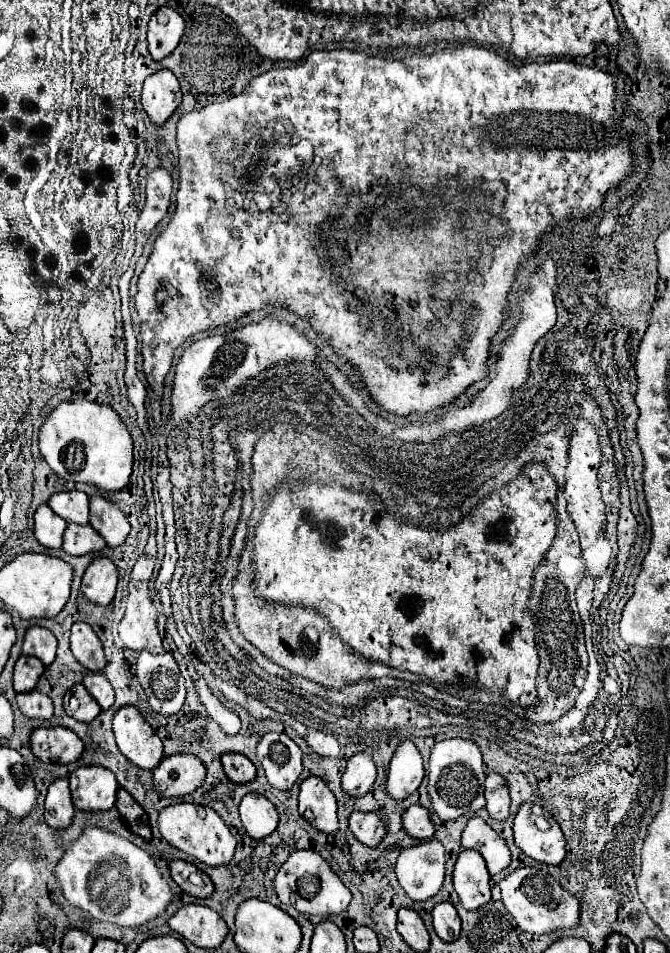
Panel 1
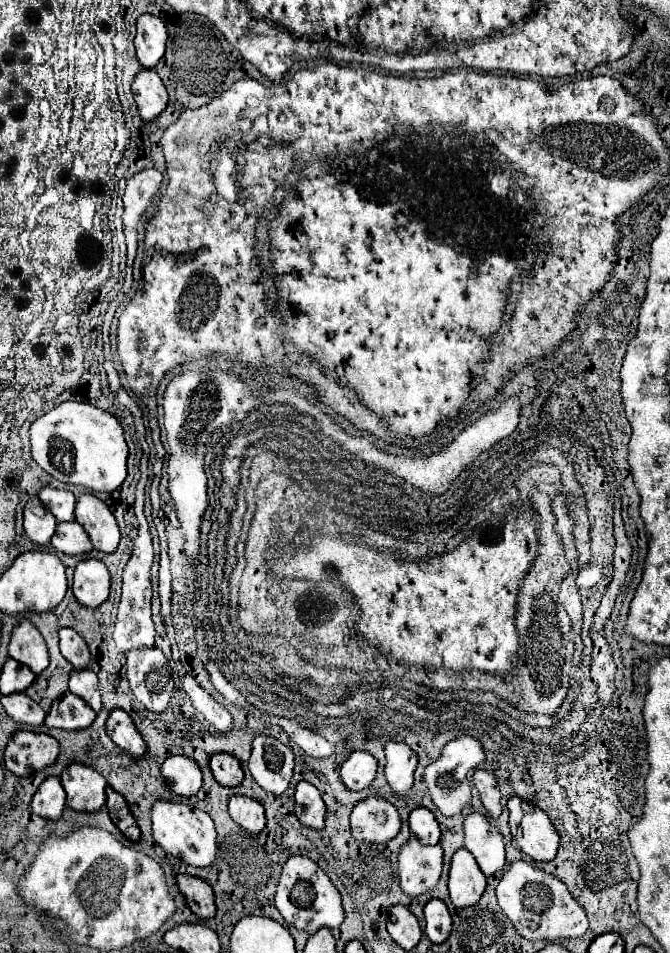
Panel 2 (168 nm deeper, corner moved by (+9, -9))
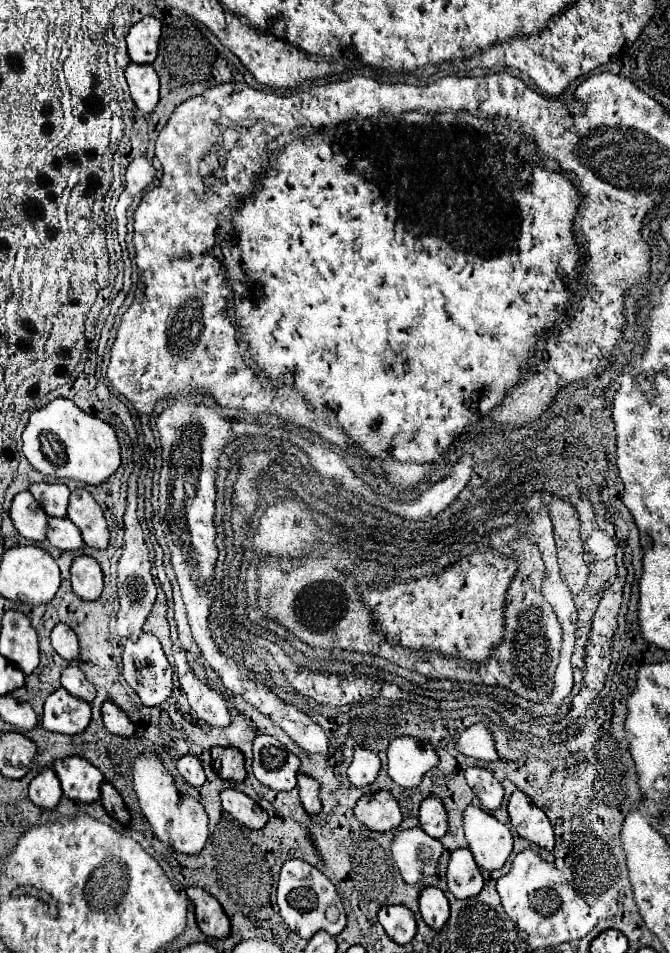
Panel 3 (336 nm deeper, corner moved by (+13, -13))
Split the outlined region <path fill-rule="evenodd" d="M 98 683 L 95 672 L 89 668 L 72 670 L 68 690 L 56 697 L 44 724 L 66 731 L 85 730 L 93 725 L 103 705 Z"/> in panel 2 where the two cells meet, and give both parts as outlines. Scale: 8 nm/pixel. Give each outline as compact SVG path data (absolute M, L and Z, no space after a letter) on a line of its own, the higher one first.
M85 668L83 670L72 670L67 685L72 694L82 698L95 712L99 713L103 704L98 683L99 680L95 672Z
M69 690L59 695L47 712L44 724L48 728L62 730L85 730L94 723L97 712L86 704L82 698L72 694Z

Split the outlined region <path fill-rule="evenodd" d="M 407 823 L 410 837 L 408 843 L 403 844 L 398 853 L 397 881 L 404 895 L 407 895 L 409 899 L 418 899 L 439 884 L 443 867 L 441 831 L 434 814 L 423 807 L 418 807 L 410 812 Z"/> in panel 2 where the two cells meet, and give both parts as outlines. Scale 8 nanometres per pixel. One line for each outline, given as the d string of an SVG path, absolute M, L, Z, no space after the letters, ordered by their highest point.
M418 807L408 816L409 833L422 845L436 845L441 841L441 831L434 814L427 808Z
M413 835L403 844L397 859L397 881L409 899L418 899L439 884L443 867L441 843L422 845Z

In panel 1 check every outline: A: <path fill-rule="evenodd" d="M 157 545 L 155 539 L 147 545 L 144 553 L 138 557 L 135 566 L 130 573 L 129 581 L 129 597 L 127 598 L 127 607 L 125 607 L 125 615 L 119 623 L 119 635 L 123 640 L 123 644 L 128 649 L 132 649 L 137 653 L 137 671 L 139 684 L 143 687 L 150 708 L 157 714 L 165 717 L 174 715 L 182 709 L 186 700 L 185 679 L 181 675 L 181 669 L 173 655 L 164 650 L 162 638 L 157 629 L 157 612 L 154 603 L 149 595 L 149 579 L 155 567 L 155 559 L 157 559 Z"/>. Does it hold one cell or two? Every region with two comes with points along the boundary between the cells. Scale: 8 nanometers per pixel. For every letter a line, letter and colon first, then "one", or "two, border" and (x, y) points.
A: two, border (163, 651), (154, 653), (147, 648), (142, 648), (137, 653)

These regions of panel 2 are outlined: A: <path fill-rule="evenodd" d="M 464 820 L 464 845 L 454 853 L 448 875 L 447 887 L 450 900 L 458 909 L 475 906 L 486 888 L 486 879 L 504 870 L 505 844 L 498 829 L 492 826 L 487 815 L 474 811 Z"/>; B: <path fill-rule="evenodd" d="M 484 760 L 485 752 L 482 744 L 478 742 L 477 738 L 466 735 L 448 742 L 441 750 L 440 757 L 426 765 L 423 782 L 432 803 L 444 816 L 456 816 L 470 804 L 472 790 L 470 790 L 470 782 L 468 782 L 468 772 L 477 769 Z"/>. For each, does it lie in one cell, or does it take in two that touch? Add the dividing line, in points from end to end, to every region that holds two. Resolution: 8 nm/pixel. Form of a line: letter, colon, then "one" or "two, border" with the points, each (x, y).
A: two, border (463, 846), (473, 857), (479, 870), (486, 878)
B: one

